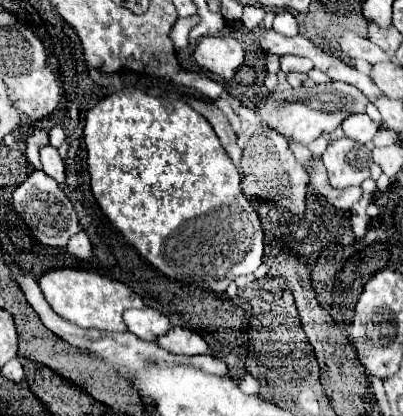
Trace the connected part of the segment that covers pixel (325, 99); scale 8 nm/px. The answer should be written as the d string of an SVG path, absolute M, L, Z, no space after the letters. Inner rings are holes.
M332 81L332 83L326 83L326 85L316 85L316 89L286 89L286 91L276 91L276 93L268 93L266 97L262 97L262 99L258 99L256 103L254 103L254 113L268 125L268 127L272 127L274 131L278 131L288 143L302 143L302 145L308 145L310 141L314 141L316 137L320 137L322 133L330 133L330 131L334 131L340 123L338 121L344 121L348 115L352 115L352 113L362 113L364 111L364 107L366 107L366 103L368 103L368 99L362 95L362 91L358 91L356 87L352 87L352 85L346 85L346 83L342 83L342 81ZM338 103L344 103L344 107L346 109L350 109L350 111L346 111L346 113L342 113L342 111L338 111Z

